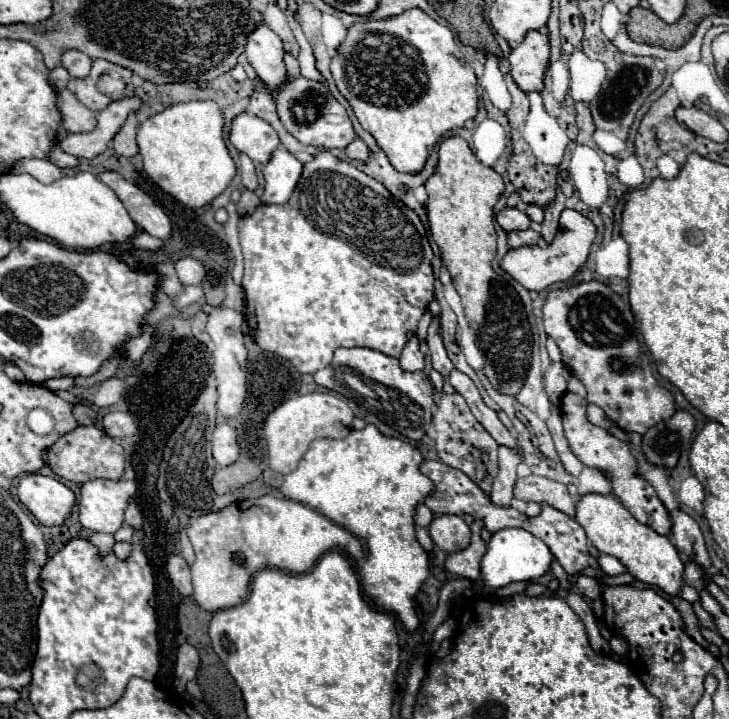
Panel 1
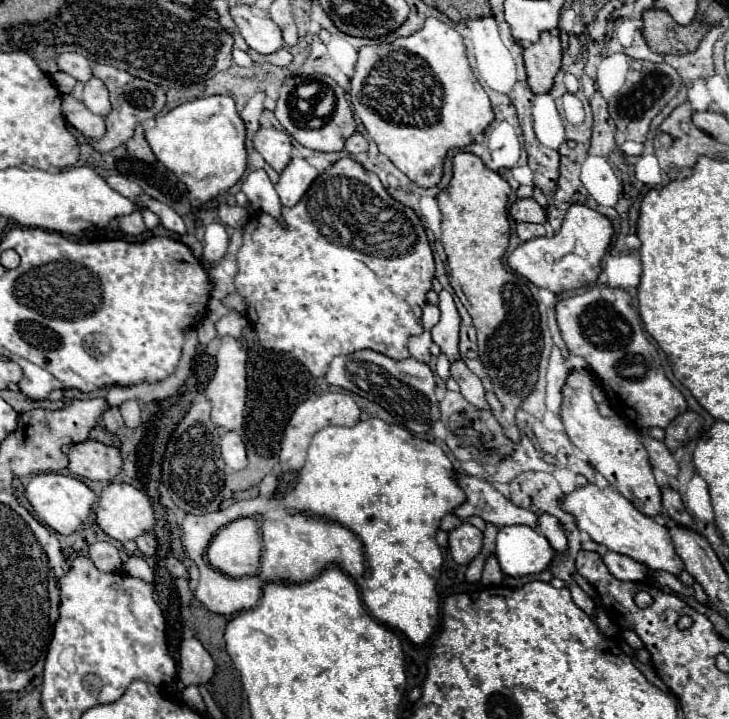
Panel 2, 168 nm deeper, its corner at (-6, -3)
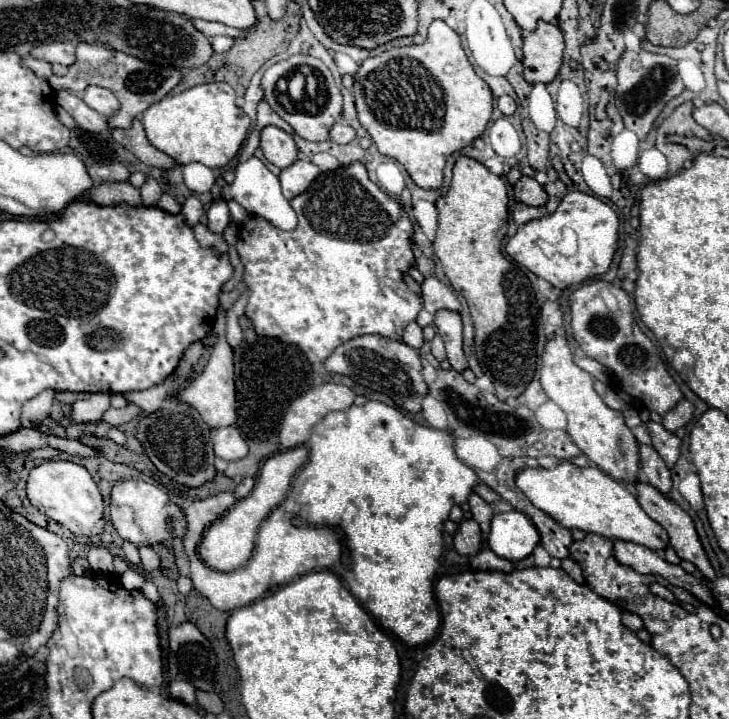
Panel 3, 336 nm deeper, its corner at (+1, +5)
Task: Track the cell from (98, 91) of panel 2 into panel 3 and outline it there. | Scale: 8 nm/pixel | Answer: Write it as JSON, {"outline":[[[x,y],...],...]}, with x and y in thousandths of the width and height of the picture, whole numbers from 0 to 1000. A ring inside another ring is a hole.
{"outline":[[[122,120],[114,128],[114,142],[119,147],[125,147],[128,153],[133,153],[141,161],[152,161],[155,156],[160,156],[163,150],[163,139],[158,136],[158,131],[147,122],[136,122],[136,120]]]}

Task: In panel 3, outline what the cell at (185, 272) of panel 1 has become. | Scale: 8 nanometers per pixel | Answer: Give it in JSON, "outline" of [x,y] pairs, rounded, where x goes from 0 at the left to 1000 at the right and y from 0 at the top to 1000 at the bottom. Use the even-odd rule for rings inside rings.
{"outline":[[[292,281],[292,287],[284,292],[284,317],[292,325],[306,325],[306,320],[314,312],[314,292],[309,281]]]}

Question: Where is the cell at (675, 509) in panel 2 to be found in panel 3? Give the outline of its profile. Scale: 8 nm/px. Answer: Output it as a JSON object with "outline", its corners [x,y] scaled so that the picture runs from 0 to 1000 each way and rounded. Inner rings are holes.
{"outline":[[[877,620],[877,631],[879,631],[879,654],[885,668],[901,679],[907,687],[918,687],[920,684],[920,656],[912,648],[912,643],[907,640],[907,634],[893,623],[893,620]]]}

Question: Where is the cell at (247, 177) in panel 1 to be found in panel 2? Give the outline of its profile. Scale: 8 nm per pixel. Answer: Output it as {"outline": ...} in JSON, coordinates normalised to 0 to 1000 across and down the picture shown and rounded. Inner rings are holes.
{"outline":[[[346,236],[337,250],[332,253],[332,267],[337,270],[343,289],[354,298],[370,298],[376,300],[387,314],[387,281],[376,264],[376,256],[370,253],[368,242],[362,236]]]}

